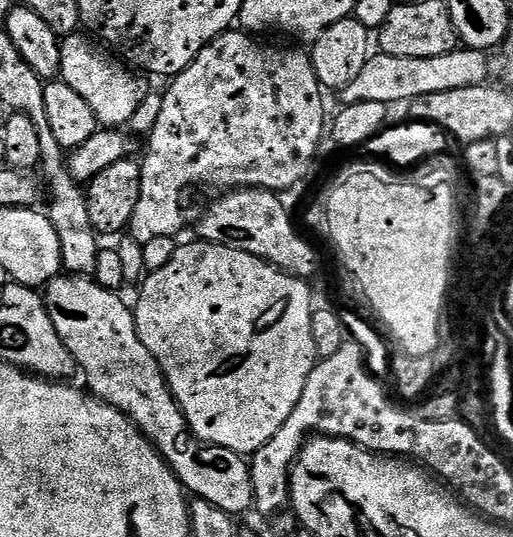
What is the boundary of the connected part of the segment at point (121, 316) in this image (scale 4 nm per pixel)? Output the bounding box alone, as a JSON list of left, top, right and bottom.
[43,275,253,515]

